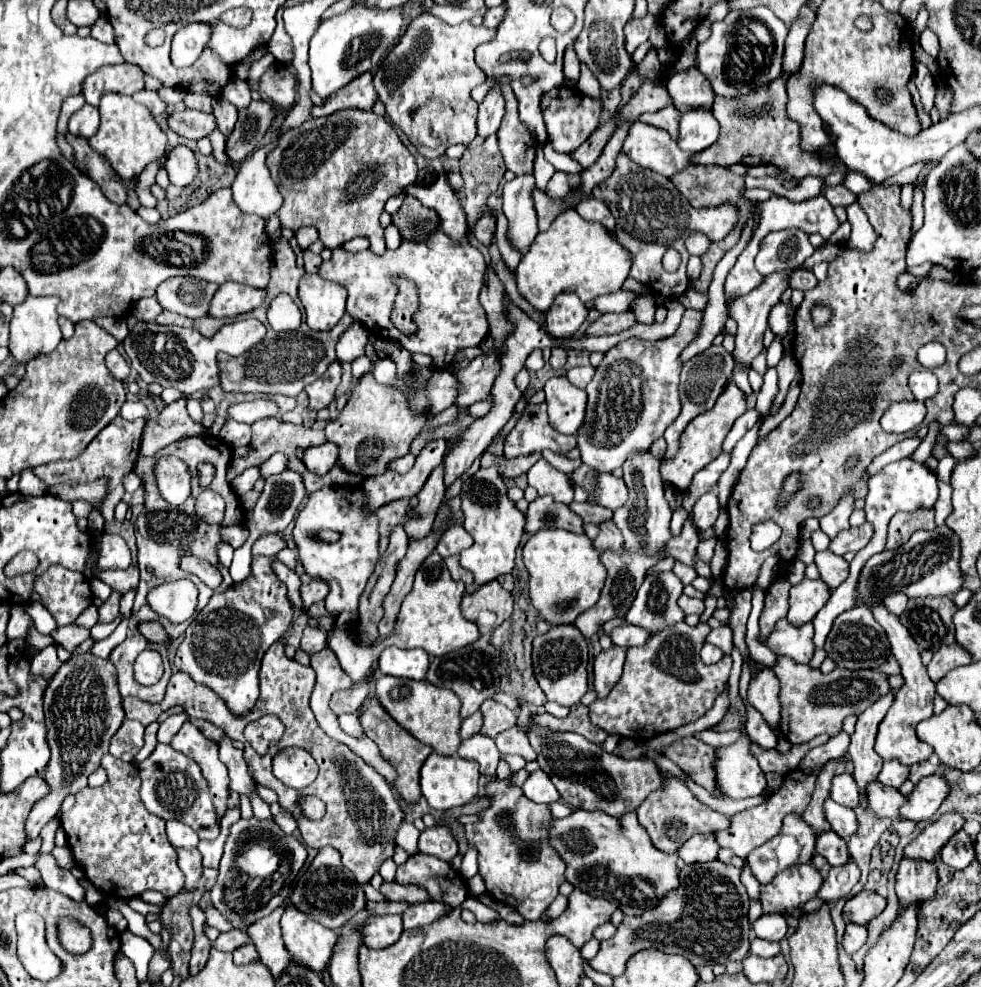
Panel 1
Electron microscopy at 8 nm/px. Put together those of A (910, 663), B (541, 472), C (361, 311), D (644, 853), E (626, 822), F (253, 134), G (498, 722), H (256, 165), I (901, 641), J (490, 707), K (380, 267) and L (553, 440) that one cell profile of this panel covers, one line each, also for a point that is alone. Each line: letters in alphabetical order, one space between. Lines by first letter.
A I
B
C K
D E
F
G J
H
L

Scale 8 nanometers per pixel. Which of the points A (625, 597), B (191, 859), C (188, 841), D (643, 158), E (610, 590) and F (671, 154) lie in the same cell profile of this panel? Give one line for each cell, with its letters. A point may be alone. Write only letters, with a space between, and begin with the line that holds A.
A E
B
C
D F

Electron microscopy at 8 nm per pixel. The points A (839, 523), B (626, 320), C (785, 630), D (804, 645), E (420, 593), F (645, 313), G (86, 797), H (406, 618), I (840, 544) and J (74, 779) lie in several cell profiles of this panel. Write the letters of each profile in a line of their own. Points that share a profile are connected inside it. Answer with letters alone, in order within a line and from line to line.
A
B
C D
E H
F
G
I
J

